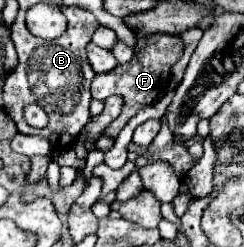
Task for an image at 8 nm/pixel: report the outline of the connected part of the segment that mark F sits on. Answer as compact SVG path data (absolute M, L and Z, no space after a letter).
M132 30L136 36L136 46L134 46L134 58L126 64L118 64L114 70L106 72L106 74L96 74L92 80L92 98L94 100L104 100L112 94L120 94L124 98L124 108L120 112L120 116L106 126L106 136L110 138L118 138L120 130L128 124L128 120L142 110L144 106L150 106L152 102L156 102L164 92L166 86L170 82L170 70L176 64L176 60L182 56L182 40L180 36L170 36L170 34L154 34L154 36L138 36L136 30Z

